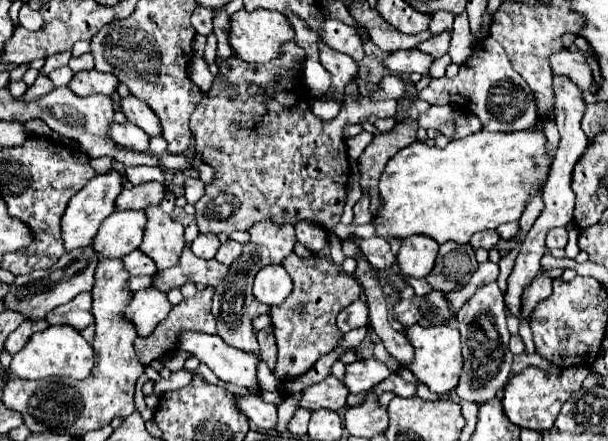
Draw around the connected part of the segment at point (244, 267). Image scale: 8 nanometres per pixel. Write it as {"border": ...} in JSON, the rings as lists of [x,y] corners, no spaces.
{"border":[[[262,219],[256,225],[252,225],[248,229],[248,235],[250,235],[250,239],[248,239],[246,245],[242,245],[242,255],[230,265],[228,275],[222,277],[222,281],[214,287],[212,315],[218,323],[216,335],[222,337],[222,341],[226,341],[226,345],[230,345],[234,349],[240,349],[240,351],[246,351],[246,353],[252,353],[252,355],[258,357],[260,349],[258,349],[256,333],[252,329],[252,319],[256,315],[268,313],[270,306],[254,299],[250,285],[252,285],[254,273],[258,273],[258,269],[262,269],[264,265],[270,265],[270,263],[282,263],[282,259],[292,253],[296,237],[294,237],[294,227],[290,223],[278,225],[270,219]]]}

